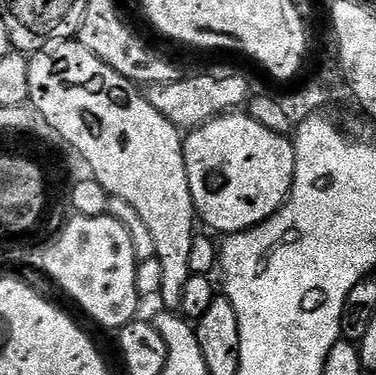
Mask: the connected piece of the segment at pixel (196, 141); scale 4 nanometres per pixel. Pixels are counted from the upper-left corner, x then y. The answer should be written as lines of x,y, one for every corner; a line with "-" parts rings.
237,110
225,115
214,118
210,122
206,122
201,128
193,128
183,137
184,141
184,161
186,162
186,178
190,182
190,194
192,201
196,207
196,215
199,223
204,224
213,233
231,234
234,232
245,232
254,226
258,226
262,222
266,222
266,218
270,218
282,207
284,201
288,199
289,193
292,192
292,183
294,182
294,154
296,153
296,145
288,136
279,136
274,130
266,130
266,126
254,122
254,118
250,118
243,111

